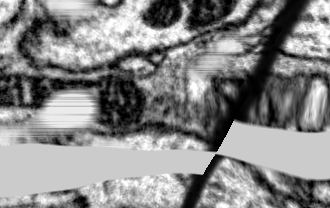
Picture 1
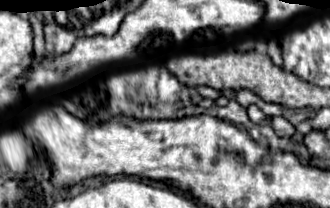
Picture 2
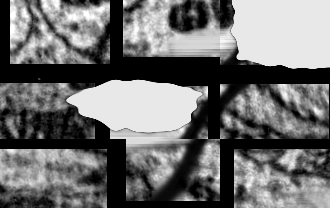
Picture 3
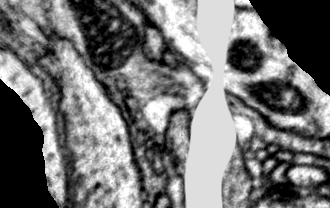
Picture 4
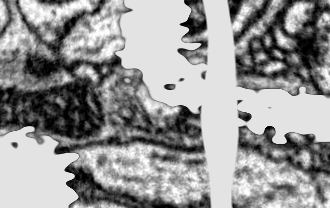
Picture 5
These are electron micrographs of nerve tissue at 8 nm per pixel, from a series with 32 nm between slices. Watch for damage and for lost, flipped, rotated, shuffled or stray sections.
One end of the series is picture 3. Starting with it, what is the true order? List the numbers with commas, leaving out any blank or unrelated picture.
3, 5, 4, 1, 2

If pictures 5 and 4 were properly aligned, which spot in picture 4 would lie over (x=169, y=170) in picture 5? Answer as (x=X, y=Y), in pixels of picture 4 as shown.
(x=107, y=150)

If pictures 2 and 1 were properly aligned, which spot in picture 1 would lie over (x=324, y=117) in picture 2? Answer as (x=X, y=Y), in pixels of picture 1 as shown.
(x=315, y=99)

